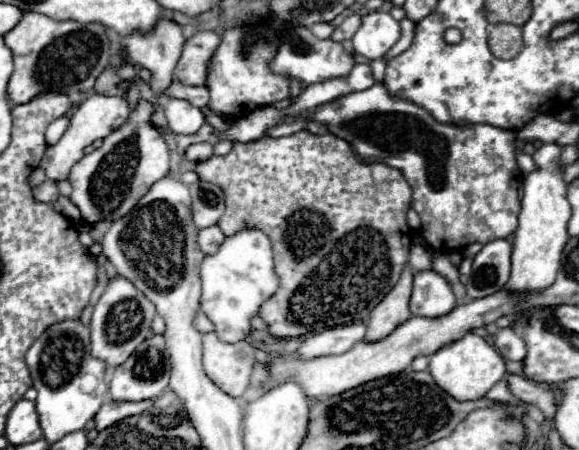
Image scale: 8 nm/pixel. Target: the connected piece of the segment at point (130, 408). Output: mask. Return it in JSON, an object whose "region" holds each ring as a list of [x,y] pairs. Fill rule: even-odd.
{"region":[[[109,401],[101,405],[99,413],[95,415],[95,429],[103,431],[121,419],[137,413],[145,413],[145,409],[151,409],[151,407],[153,407],[153,401]]]}

